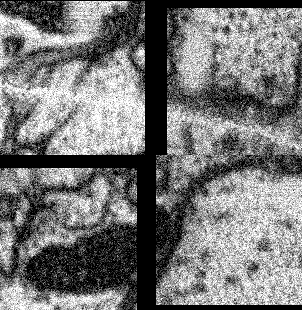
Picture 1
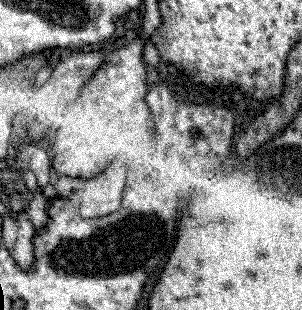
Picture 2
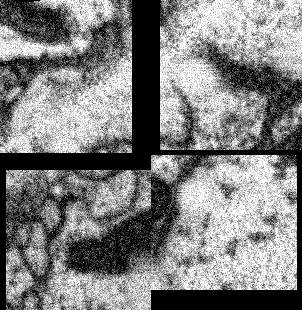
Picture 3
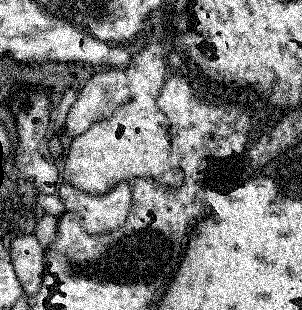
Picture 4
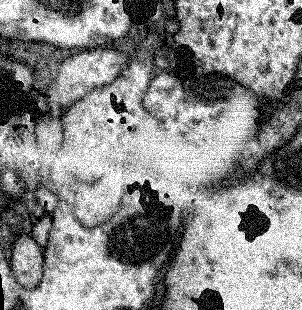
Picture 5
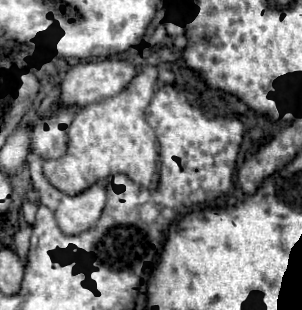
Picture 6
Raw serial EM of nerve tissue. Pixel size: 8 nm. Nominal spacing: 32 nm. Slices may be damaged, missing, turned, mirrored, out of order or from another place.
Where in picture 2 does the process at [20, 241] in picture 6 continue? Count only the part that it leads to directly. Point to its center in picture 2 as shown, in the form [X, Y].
[39, 209]

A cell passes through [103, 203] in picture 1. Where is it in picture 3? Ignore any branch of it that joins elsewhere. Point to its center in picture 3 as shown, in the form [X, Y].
[107, 198]

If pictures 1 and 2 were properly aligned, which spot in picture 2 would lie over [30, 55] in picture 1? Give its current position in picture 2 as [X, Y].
[36, 53]

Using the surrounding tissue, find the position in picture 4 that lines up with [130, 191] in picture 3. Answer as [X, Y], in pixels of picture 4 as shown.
[125, 207]

